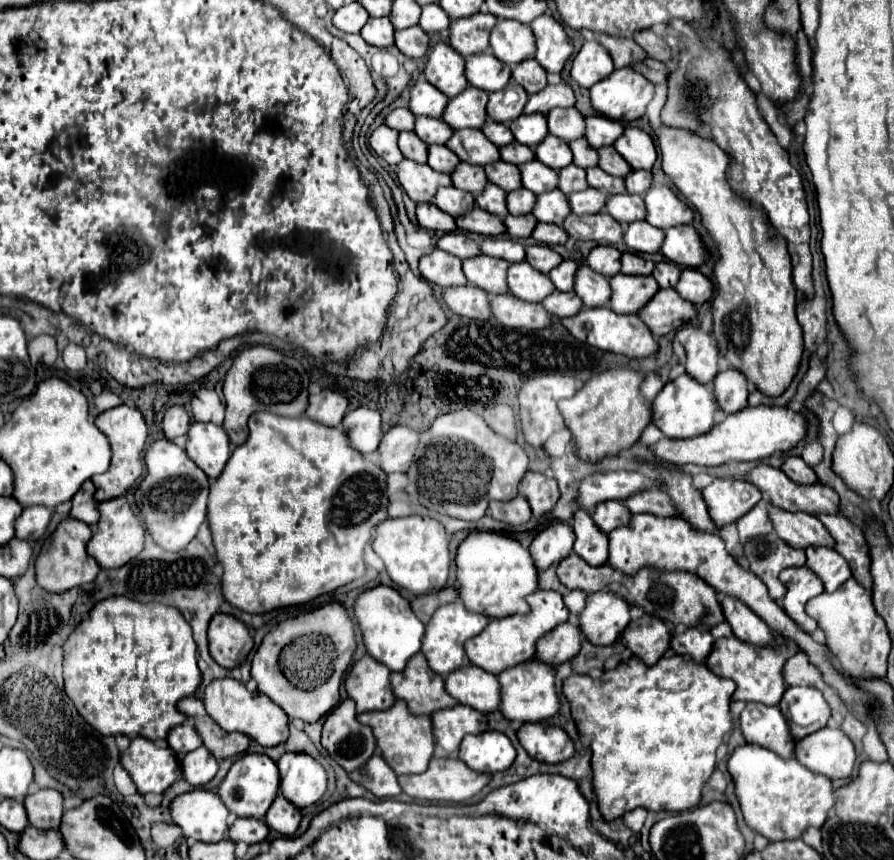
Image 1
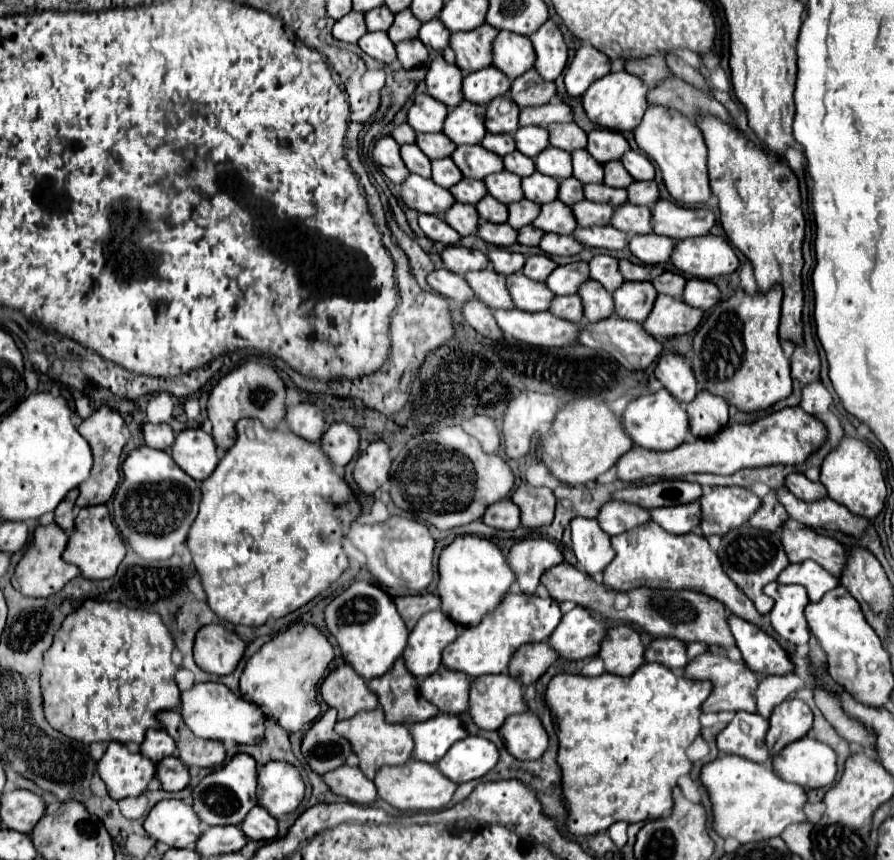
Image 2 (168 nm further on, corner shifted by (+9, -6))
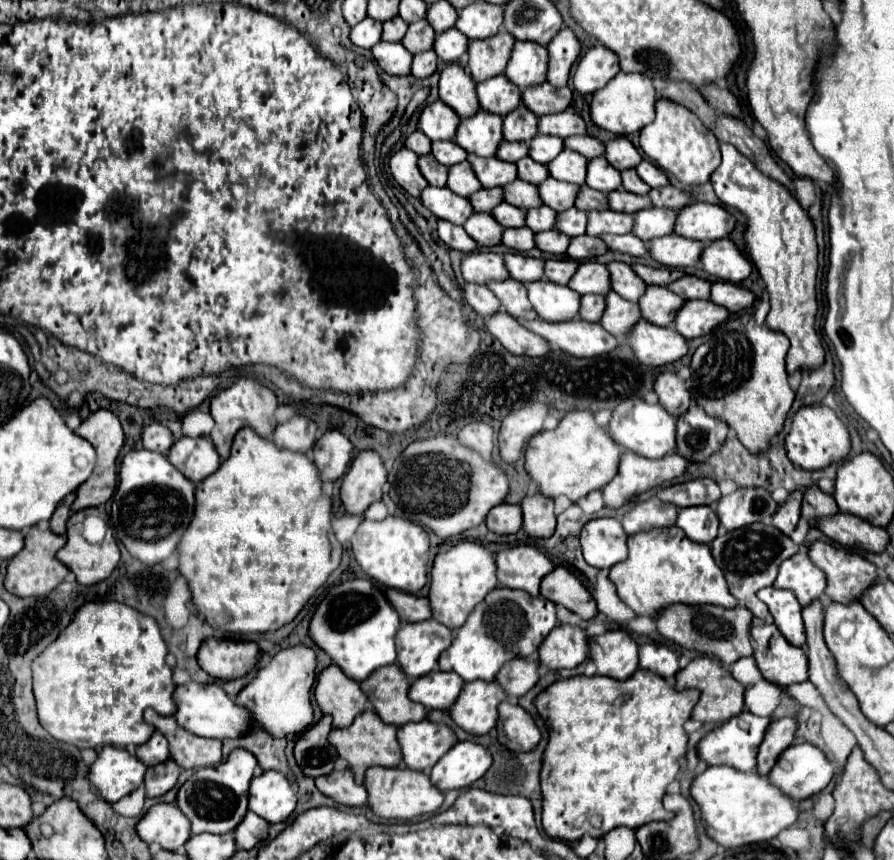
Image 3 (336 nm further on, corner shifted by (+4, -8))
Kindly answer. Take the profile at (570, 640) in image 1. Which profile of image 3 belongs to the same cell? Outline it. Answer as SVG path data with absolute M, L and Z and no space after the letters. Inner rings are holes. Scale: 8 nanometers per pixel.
M528 658L510 660L496 674L496 682L502 684L502 688L504 688L504 692L508 692L510 700L518 700L538 682L538 678L540 678L538 668L540 668L538 660L528 660Z

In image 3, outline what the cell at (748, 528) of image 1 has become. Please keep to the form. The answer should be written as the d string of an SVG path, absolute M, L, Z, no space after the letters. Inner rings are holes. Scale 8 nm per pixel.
M794 490L790 494L790 500L784 502L778 512L774 514L774 526L778 530L782 530L786 536L790 536L800 520L800 504L802 504L802 496L804 496L804 490Z

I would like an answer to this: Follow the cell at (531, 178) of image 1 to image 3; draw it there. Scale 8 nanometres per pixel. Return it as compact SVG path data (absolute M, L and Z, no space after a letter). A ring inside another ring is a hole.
M548 178L544 184L538 186L538 190L540 190L540 196L546 206L550 206L556 212L564 212L574 206L576 192L580 192L580 186Z

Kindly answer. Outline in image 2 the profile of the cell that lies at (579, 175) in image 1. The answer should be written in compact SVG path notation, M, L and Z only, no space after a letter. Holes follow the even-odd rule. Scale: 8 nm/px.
M565 178L559 182L559 192L557 192L557 198L567 204L567 206L573 206L575 202L583 200L583 184L577 180L577 178Z

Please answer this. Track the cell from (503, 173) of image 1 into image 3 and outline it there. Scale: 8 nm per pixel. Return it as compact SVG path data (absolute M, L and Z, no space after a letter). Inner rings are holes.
M514 180L510 184L504 186L504 198L508 204L528 210L528 208L536 208L542 206L540 194L538 194L538 186L522 182L522 180Z

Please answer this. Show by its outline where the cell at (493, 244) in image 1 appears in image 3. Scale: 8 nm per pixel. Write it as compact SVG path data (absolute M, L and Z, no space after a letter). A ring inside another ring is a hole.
M510 252L510 254L504 254L504 262L506 262L510 276L518 282L530 284L530 282L544 278L544 260L524 256L518 252Z

